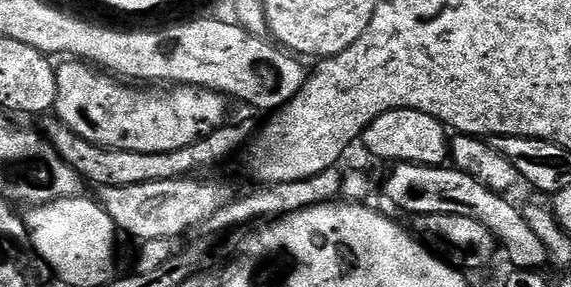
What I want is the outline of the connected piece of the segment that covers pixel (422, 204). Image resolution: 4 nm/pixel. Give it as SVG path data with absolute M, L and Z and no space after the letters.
M395 161L389 168L390 175L386 178L386 198L398 210L403 210L406 214L421 216L423 214L455 214L456 216L468 216L472 220L480 220L488 232L492 232L495 243L499 247L506 246L506 254L510 257L510 266L515 270L536 270L541 271L542 265L545 267L548 262L548 255L544 248L544 240L528 228L528 220L524 220L521 209L513 206L507 195L492 192L492 188L484 188L480 180L472 180L464 172L455 170L449 165L445 166L423 166L416 162Z

